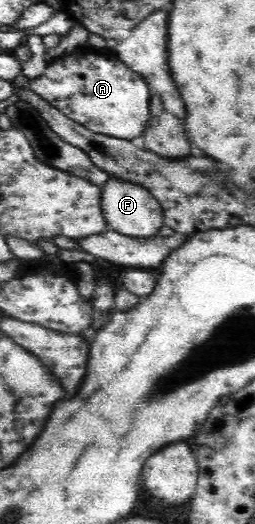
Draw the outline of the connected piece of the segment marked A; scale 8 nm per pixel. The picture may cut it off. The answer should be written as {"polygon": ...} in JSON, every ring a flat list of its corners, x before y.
{"polygon":[[91,46,75,47,73,53,50,60,42,75,28,81,39,97,69,119,96,134,132,140,143,135,149,119,149,87,143,76,119,59,100,55]]}

